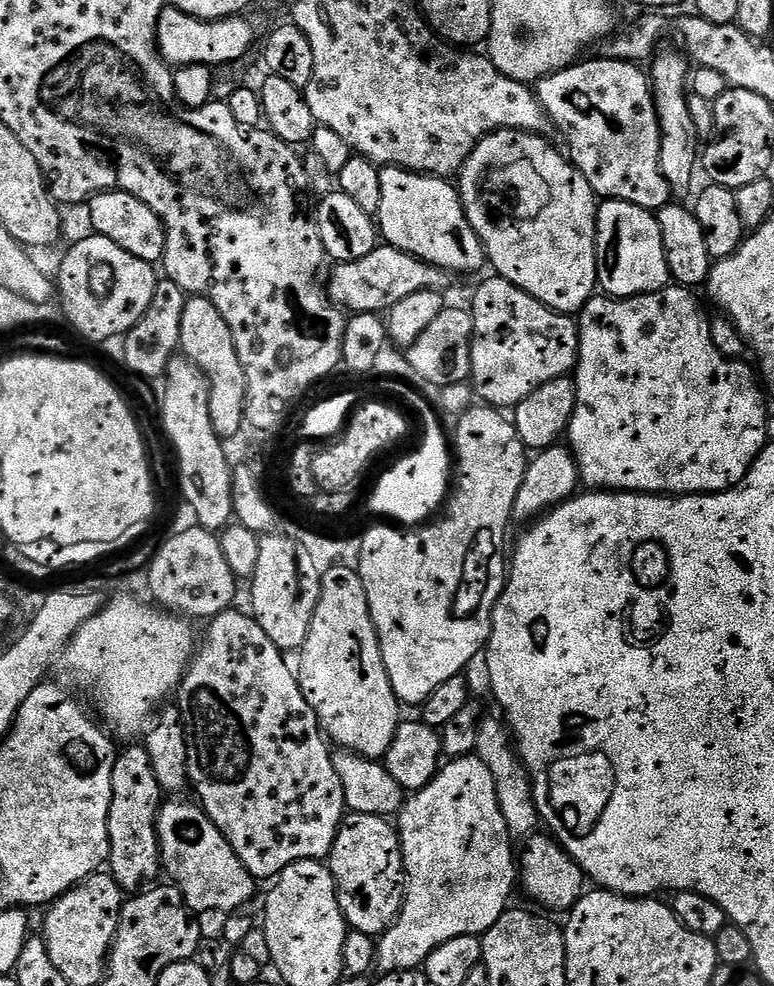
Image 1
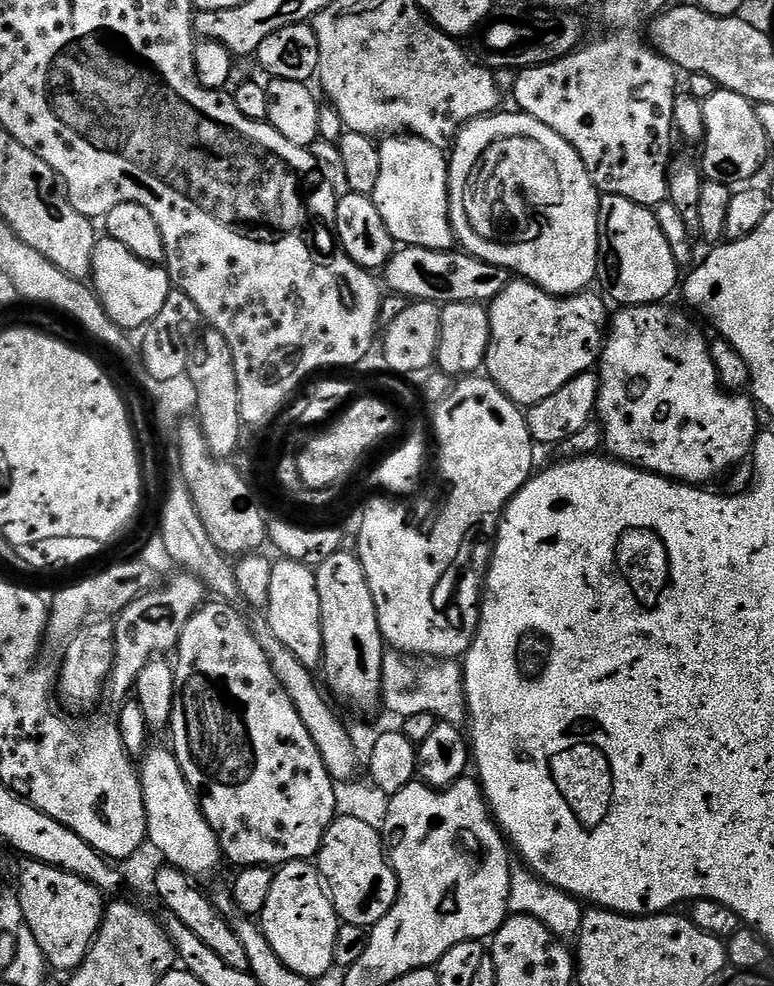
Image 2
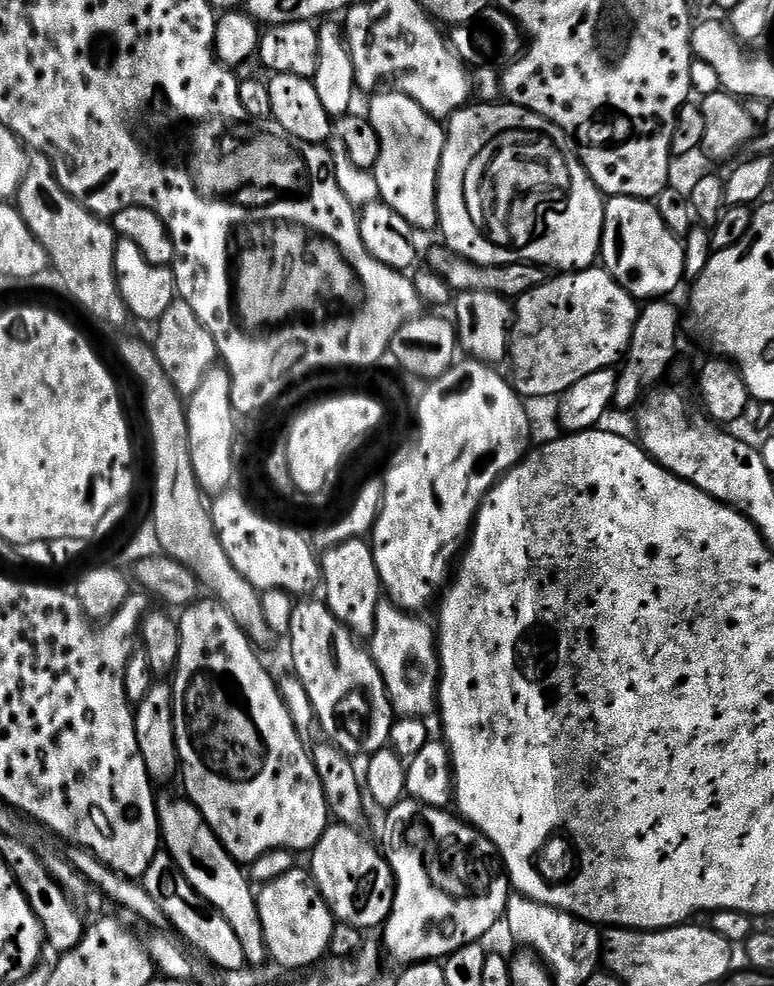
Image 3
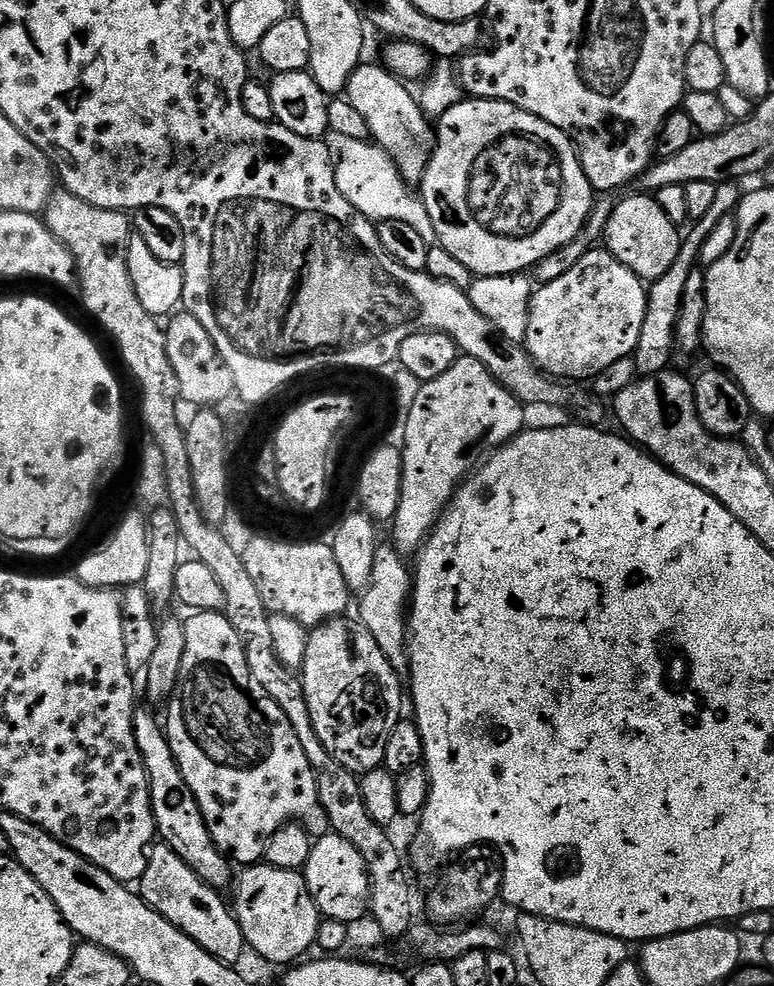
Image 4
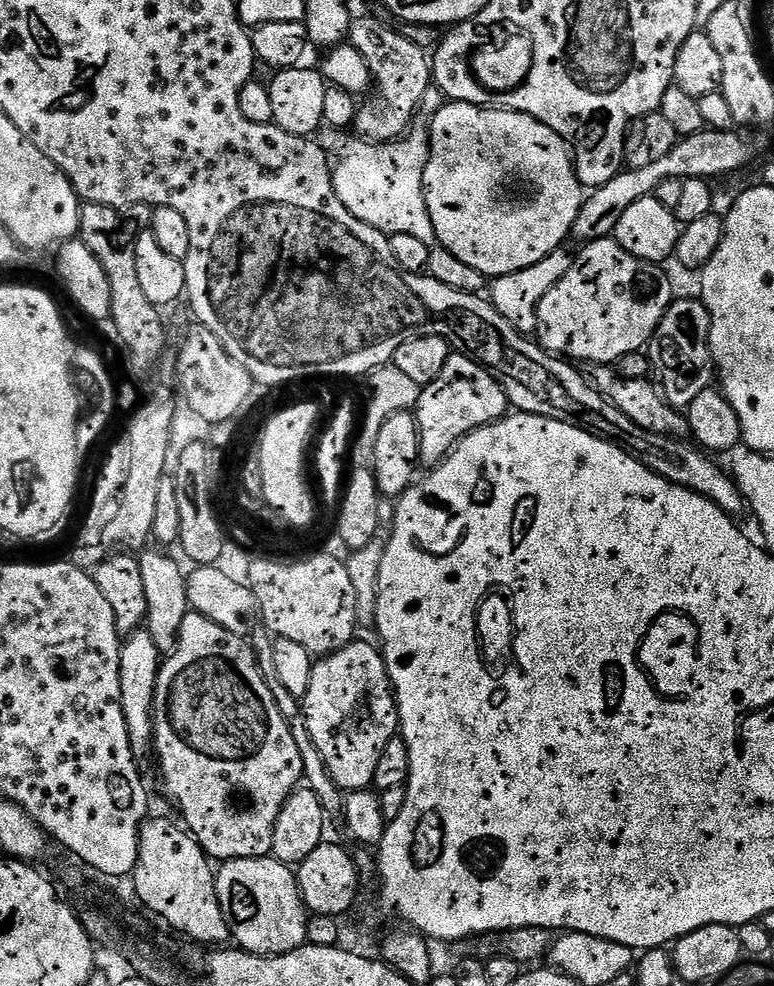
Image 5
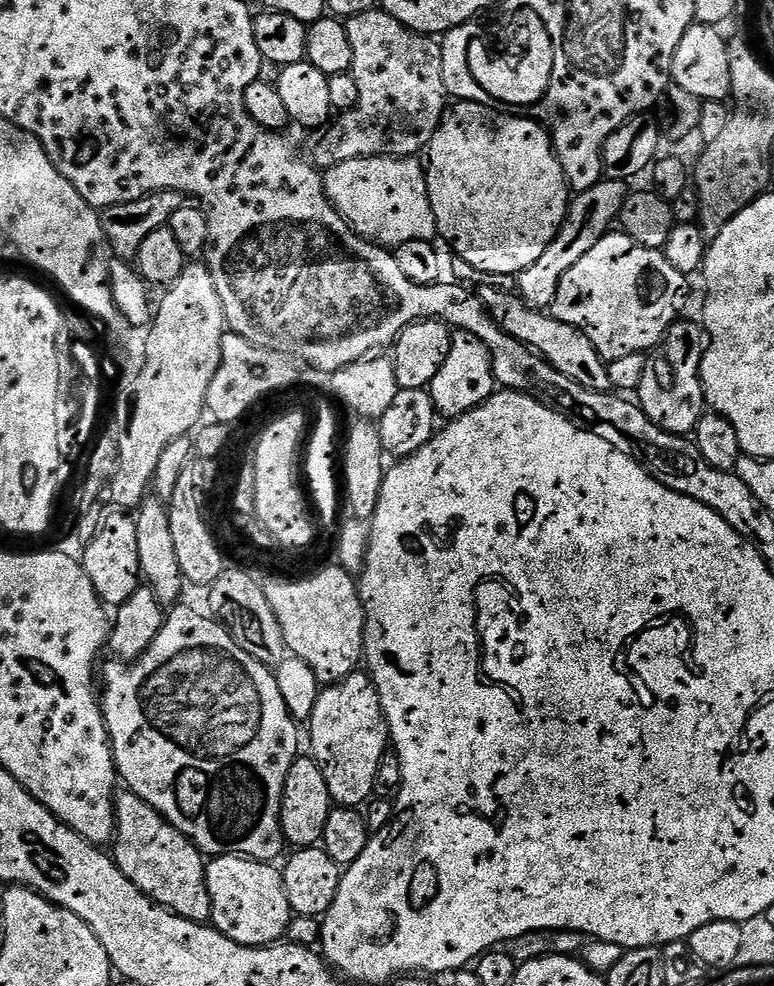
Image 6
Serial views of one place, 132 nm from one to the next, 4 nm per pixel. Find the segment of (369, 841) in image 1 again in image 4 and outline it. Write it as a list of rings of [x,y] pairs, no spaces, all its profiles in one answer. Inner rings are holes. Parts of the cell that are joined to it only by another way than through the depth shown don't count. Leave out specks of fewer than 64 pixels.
[[[335,834],[319,837],[313,843],[310,858],[302,871],[321,917],[352,926],[355,920],[369,915],[370,878],[366,862],[362,862],[362,854],[358,854],[358,850],[354,850],[346,838]]]

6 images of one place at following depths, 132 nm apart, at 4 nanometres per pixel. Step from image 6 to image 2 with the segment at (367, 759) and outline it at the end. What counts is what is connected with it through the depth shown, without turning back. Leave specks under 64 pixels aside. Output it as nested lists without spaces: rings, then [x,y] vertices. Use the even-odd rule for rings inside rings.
[[[277,559],[270,574],[270,598],[266,609],[268,625],[274,635],[286,645],[286,650],[306,667],[316,670],[324,659],[322,640],[322,610],[318,602],[316,573],[302,562]]]

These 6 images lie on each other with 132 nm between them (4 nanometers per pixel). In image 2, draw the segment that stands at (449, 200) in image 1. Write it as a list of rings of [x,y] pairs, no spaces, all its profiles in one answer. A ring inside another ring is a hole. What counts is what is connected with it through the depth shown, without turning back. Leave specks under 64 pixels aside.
[[[392,134],[379,141],[382,170],[372,200],[397,245],[449,251],[457,243],[448,204],[448,162],[445,149],[417,136]]]

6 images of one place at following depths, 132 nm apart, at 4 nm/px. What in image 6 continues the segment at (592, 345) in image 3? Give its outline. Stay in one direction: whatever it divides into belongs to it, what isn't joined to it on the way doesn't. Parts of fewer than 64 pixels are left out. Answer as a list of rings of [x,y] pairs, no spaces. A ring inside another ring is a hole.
[[[609,230],[562,278],[558,294],[550,309],[556,319],[574,326],[598,350],[605,362],[626,358],[626,354],[651,353],[663,340],[671,324],[681,319],[684,308],[684,284],[686,277],[678,274],[670,262],[666,262],[659,248],[647,248],[634,242],[623,230]]]

